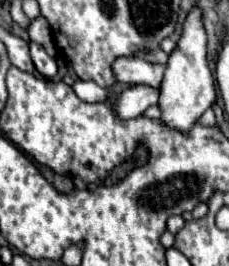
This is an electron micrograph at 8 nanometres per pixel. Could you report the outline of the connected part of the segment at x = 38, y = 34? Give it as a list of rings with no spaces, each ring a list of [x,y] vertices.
[[[37,18],[31,22],[29,26],[29,40],[43,46],[51,56],[55,56],[55,42],[53,42],[53,36],[51,36],[51,28],[47,24],[45,18]]]

